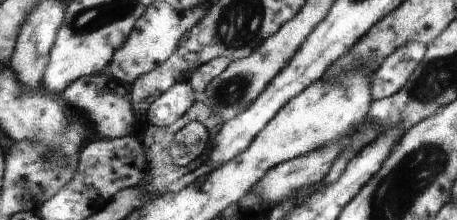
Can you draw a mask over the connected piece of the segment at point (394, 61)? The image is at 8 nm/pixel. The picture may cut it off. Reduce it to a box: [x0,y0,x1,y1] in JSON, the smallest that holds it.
[371,42,427,100]

